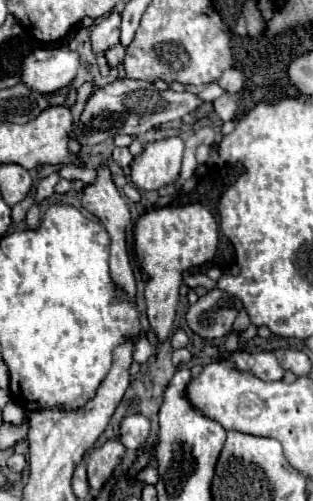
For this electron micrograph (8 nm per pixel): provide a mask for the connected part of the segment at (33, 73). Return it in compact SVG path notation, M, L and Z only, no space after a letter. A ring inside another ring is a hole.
M67 46L39 48L25 58L21 80L31 90L57 92L75 78L79 64L79 54Z

